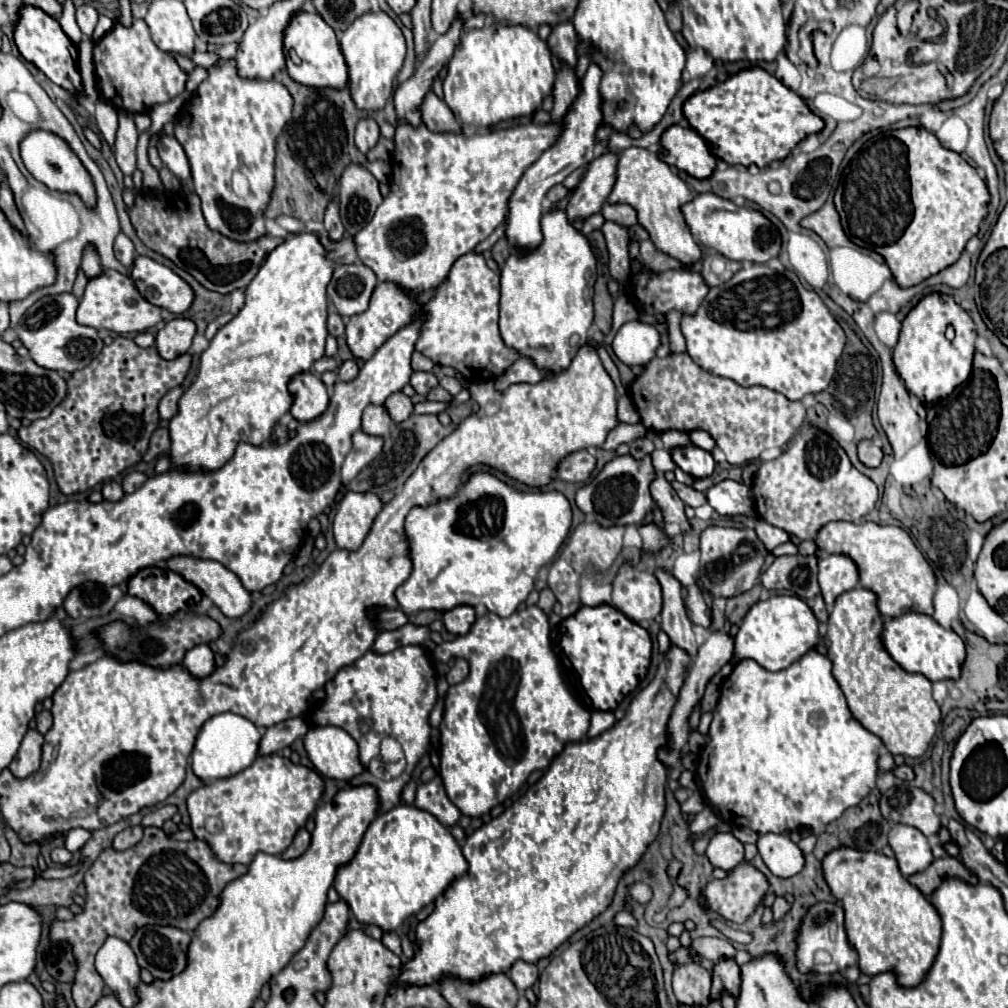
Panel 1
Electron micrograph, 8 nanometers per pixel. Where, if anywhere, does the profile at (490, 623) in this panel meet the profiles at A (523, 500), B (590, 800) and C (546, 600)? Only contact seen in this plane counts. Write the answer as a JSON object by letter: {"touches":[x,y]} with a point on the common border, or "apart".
{"A":{"touches":[501,615]},"B":{"touches":[562,749]},"C":{"touches":[541,610]}}

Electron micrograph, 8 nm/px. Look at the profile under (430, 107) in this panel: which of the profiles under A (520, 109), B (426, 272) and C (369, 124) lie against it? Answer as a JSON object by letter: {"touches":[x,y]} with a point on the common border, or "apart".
{"A":{"touches":[452,112]},"B":{"touches":[440,130]},"C":"apart"}

